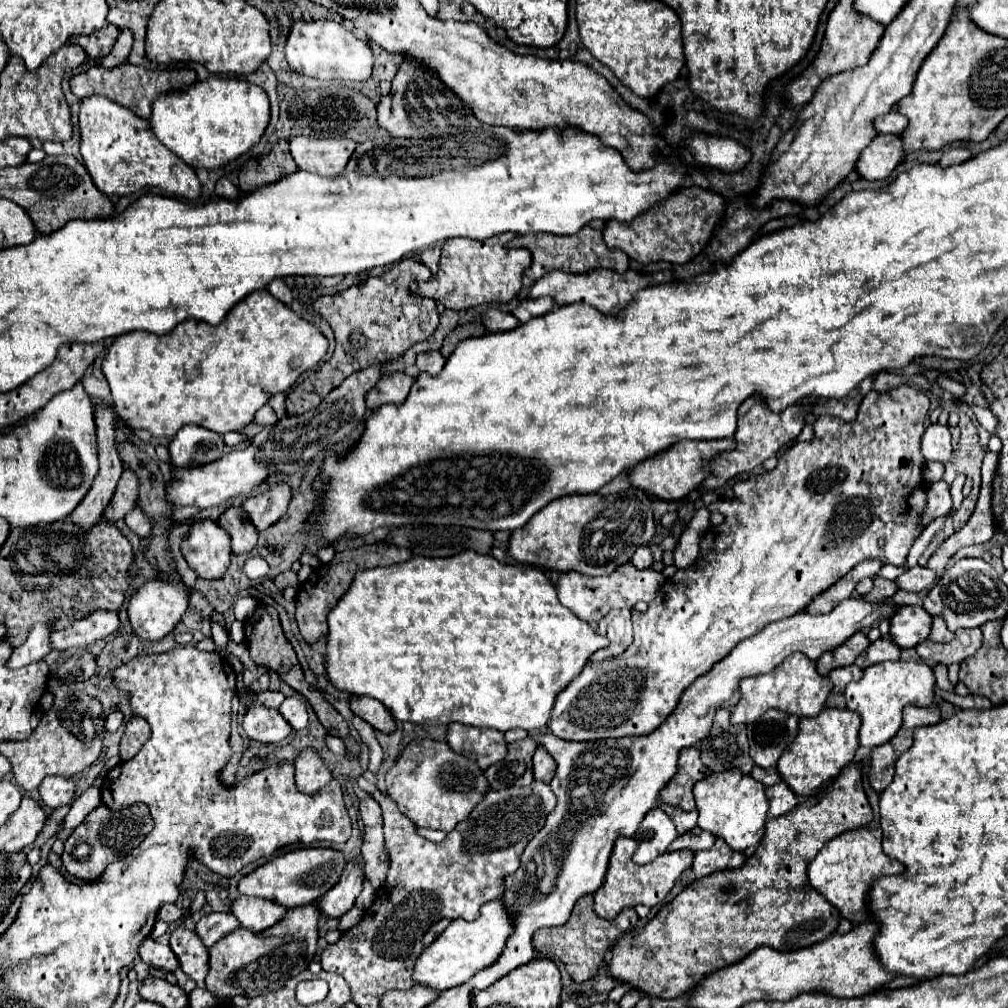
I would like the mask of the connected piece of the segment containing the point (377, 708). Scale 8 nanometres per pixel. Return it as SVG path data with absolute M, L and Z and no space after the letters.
M351 697L351 711L359 715L363 721L373 725L381 733L393 733L395 721L391 713L381 705L381 701L371 697Z

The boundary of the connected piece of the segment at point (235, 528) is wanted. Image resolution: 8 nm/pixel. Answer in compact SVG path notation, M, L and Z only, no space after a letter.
M229 507L217 521L221 529L225 529L231 537L231 549L235 555L249 553L257 545L257 531L249 525L241 507Z

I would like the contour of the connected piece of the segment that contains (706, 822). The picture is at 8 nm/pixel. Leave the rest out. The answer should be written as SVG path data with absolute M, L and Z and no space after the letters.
M737 769L711 773L693 787L693 795L699 811L699 827L703 831L711 831L715 837L725 839L725 843L733 851L745 851L761 843L765 835L765 821L769 815L769 803L763 783L755 781L751 775L737 773Z

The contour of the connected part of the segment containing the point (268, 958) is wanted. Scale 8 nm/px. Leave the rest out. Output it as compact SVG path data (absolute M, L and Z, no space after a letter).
M307 905L301 909L289 909L285 921L279 921L265 933L253 933L245 927L235 929L229 937L225 937L225 941L219 941L219 945L209 949L209 973L205 977L207 989L219 997L257 997L261 993L277 991L287 983L287 979L305 971L313 961L319 939L319 917L321 913L317 913L317 907Z

